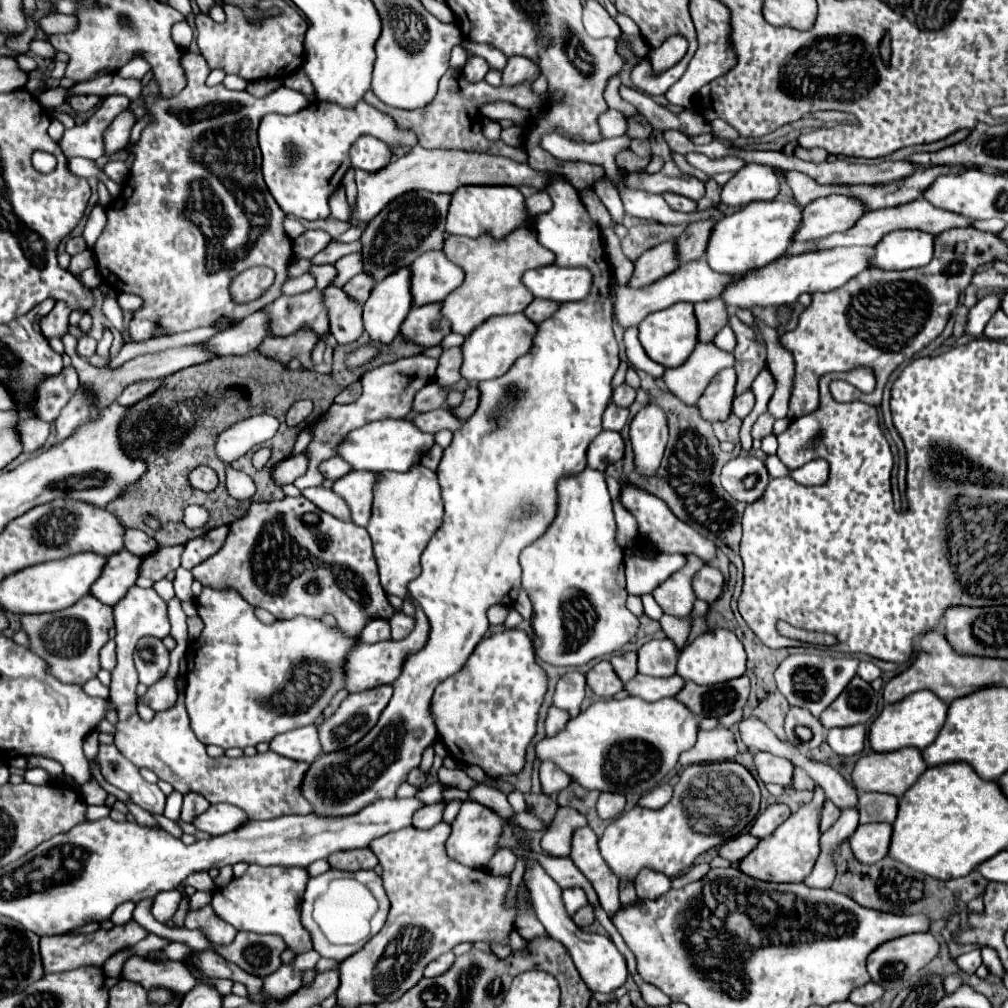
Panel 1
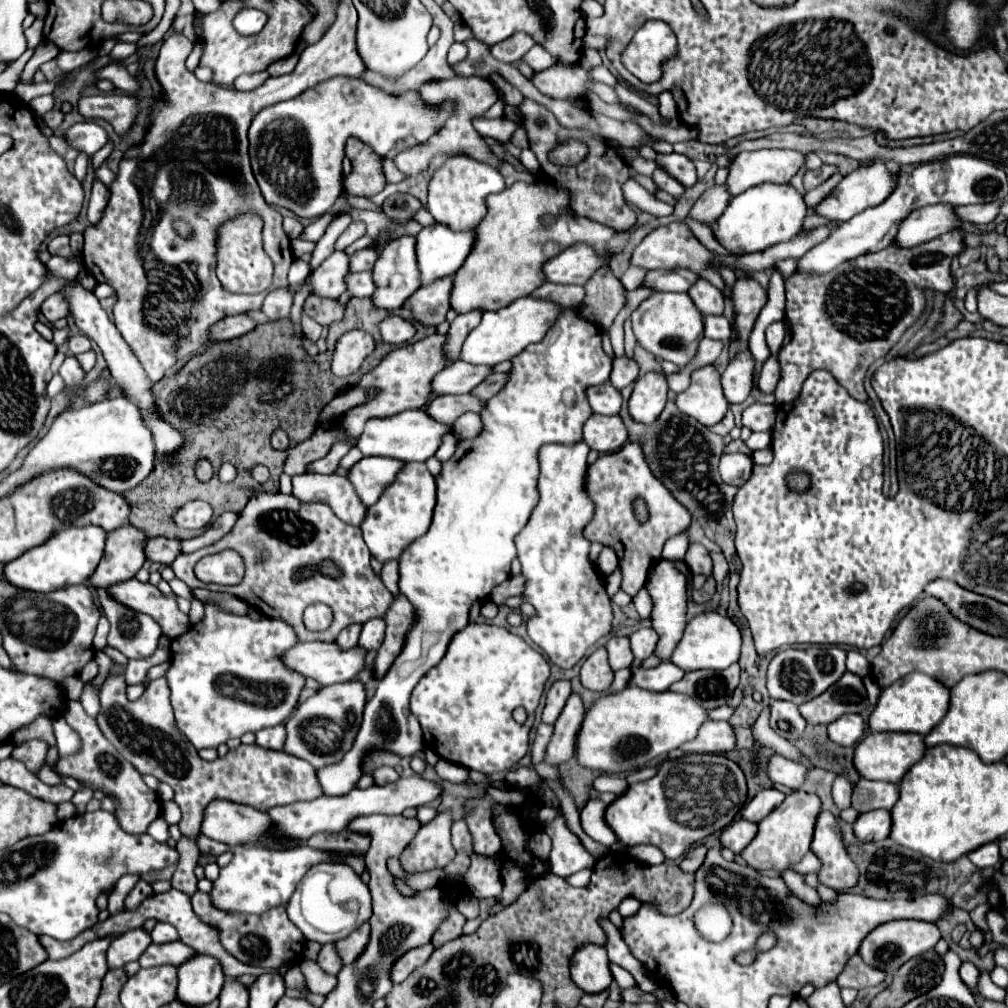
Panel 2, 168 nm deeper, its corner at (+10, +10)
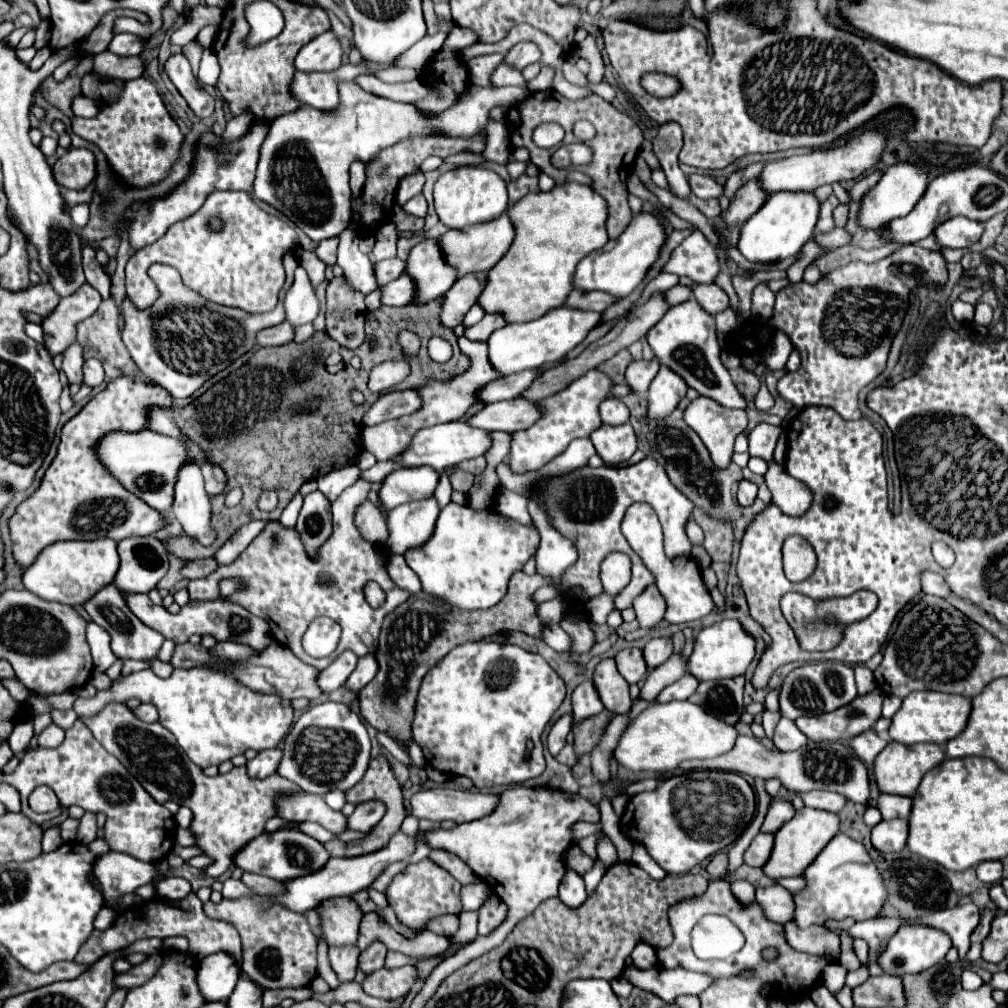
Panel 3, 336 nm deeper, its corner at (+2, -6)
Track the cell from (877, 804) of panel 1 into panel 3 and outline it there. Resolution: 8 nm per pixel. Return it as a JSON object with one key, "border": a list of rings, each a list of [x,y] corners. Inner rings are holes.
{"border":[[[880,794],[878,810],[884,820],[892,818],[908,818],[912,810],[912,798],[908,796],[894,796],[894,794]]]}

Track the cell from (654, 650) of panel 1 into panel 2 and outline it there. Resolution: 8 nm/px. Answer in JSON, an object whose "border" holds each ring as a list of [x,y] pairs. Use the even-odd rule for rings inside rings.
{"border":[[[640,628],[640,630],[636,630],[634,634],[630,634],[632,654],[634,654],[634,658],[640,660],[640,662],[654,654],[656,642],[658,642],[658,634],[656,634],[652,628]]]}

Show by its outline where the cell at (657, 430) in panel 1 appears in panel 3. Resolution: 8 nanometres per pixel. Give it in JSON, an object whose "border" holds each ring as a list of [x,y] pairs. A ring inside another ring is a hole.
{"border":[[[660,366],[660,372],[656,374],[648,390],[648,416],[656,420],[668,416],[678,406],[680,398],[686,396],[686,390],[688,384],[682,380],[680,374],[676,374],[668,366]]]}

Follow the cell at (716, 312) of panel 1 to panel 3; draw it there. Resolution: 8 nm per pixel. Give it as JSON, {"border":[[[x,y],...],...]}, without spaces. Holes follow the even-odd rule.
{"border":[[[694,284],[694,298],[710,314],[718,314],[728,308],[728,294],[716,284]]]}

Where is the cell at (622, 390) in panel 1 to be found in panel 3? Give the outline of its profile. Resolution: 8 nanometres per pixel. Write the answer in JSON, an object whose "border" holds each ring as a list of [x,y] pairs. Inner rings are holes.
{"border":[[[656,358],[652,360],[638,360],[632,362],[626,370],[626,384],[636,392],[636,394],[646,394],[650,382],[660,370],[660,362]]]}

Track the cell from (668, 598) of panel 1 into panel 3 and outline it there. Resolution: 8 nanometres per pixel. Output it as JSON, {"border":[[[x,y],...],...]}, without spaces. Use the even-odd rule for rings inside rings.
{"border":[[[676,654],[670,656],[668,662],[664,662],[664,666],[658,666],[648,674],[648,678],[640,690],[640,700],[654,702],[666,686],[674,684],[684,674],[684,670],[686,668],[684,668],[684,662],[680,660],[680,656],[676,656]]]}

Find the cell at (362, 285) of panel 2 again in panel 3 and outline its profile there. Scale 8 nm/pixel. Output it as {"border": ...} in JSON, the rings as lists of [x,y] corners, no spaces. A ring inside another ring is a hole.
{"border":[[[402,274],[392,284],[382,286],[382,304],[384,306],[408,306],[414,302],[416,284],[408,274]]]}

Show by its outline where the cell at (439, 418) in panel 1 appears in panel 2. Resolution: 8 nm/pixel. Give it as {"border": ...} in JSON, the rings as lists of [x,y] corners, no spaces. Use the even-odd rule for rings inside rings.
{"border":[[[462,394],[462,396],[436,396],[426,404],[426,414],[432,416],[434,420],[438,420],[440,424],[452,426],[454,420],[464,414],[464,412],[480,412],[480,406],[484,402],[480,402],[478,398],[470,396],[470,394]]]}

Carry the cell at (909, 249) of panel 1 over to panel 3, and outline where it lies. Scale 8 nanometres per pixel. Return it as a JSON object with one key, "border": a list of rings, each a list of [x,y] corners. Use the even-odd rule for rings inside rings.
{"border":[[[956,216],[940,224],[934,234],[942,248],[968,248],[980,240],[982,232],[984,222],[976,222],[966,216]]]}

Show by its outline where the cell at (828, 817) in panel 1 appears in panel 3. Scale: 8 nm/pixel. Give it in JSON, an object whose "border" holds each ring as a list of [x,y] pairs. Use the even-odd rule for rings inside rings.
{"border":[[[838,832],[826,844],[826,848],[816,856],[816,860],[804,870],[802,876],[806,880],[804,890],[792,894],[796,904],[794,922],[798,924],[798,928],[808,928],[814,924],[822,926],[826,920],[854,918],[856,922],[860,922],[878,918],[888,898],[884,878],[880,876],[864,844],[852,840],[842,832]]]}

